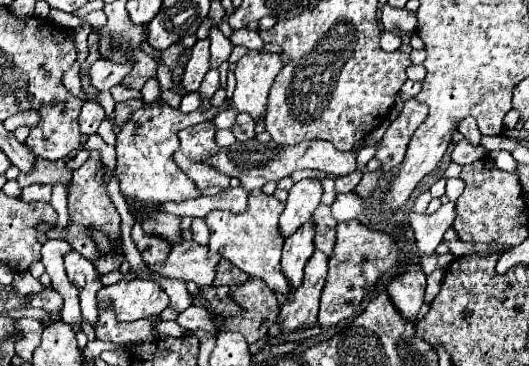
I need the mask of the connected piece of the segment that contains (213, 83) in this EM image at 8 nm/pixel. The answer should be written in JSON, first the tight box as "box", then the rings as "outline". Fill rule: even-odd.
{"box":[198,71,220,99],"outline":[[[208,71],[200,89],[198,89],[198,95],[200,97],[206,97],[206,99],[212,99],[212,95],[218,91],[220,87],[220,77],[218,77],[218,71]]]}

